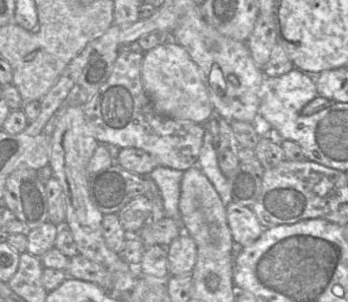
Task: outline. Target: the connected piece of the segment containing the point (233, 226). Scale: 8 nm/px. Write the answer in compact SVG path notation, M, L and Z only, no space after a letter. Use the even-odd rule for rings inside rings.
M234 201L226 205L226 216L235 244L239 248L253 243L264 230L250 207Z

